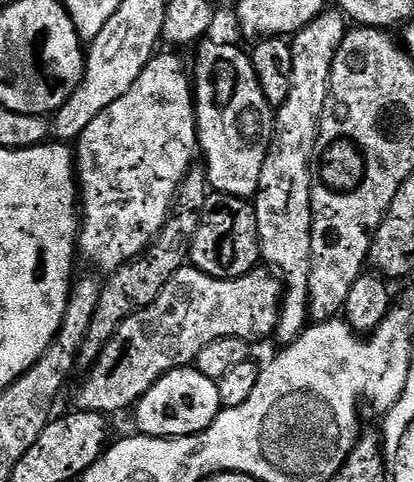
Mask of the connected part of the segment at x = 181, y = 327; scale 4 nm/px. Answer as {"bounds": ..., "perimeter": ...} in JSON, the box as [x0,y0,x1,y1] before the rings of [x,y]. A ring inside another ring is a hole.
{"bounds":[76,266,283,412],"perimeter":[[[186,266],[174,274],[171,282],[163,286],[163,294],[155,298],[151,306],[136,312],[111,338],[111,342],[103,350],[92,368],[88,369],[85,381],[77,392],[76,407],[82,412],[121,412],[124,408],[132,409],[138,400],[155,386],[168,372],[177,368],[188,368],[196,361],[199,350],[203,346],[215,342],[219,338],[239,338],[256,342],[264,336],[272,337],[277,331],[277,323],[281,317],[281,297],[283,284],[268,267],[258,266],[245,276],[234,280],[211,278],[211,274],[203,274],[199,269]]]}

